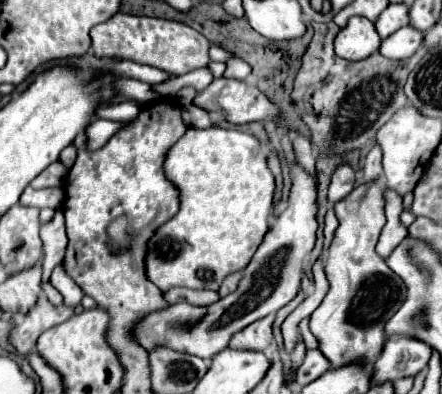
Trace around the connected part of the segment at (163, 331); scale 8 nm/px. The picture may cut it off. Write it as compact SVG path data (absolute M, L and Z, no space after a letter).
M303 168L293 172L293 188L287 210L277 218L273 228L265 234L255 256L243 270L243 278L235 292L221 298L211 306L173 304L165 312L153 312L135 326L135 336L143 348L167 346L177 352L187 352L199 358L213 358L217 352L229 346L229 338L251 322L277 312L289 304L301 286L303 258L313 250L317 230L317 182Z

